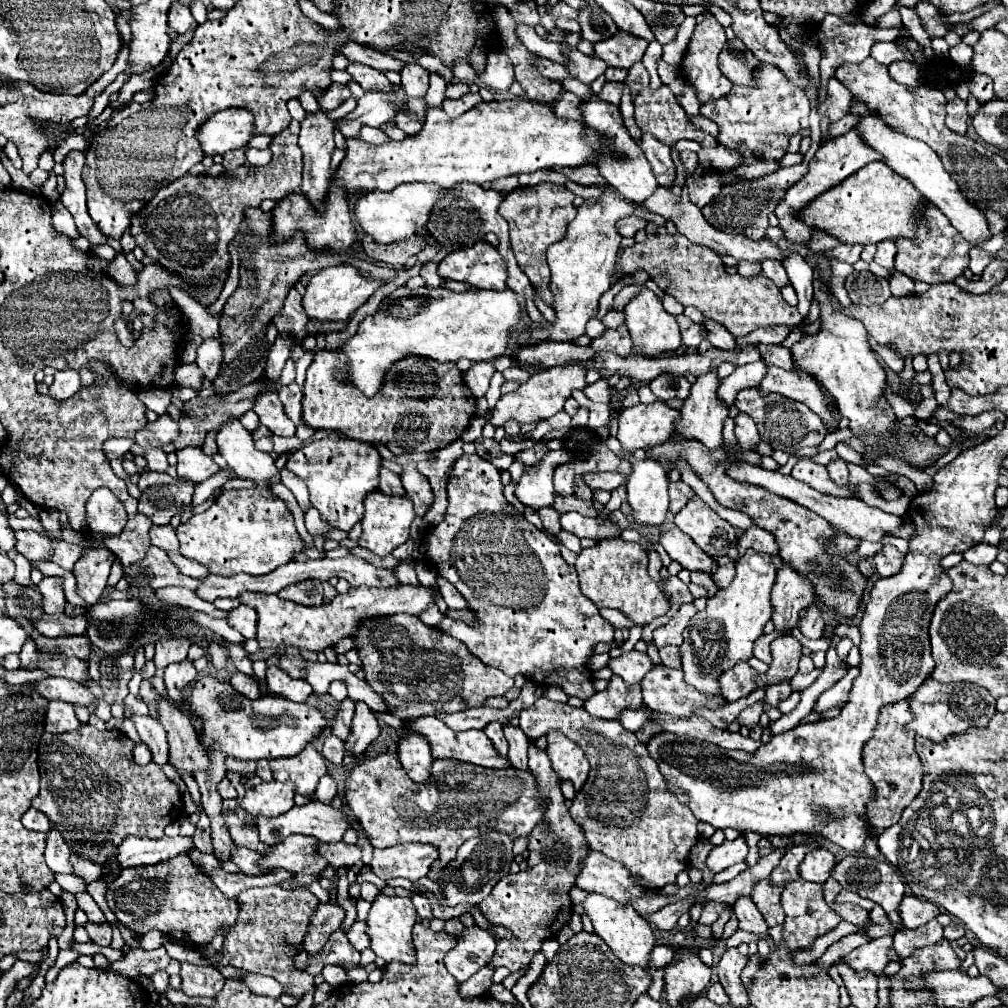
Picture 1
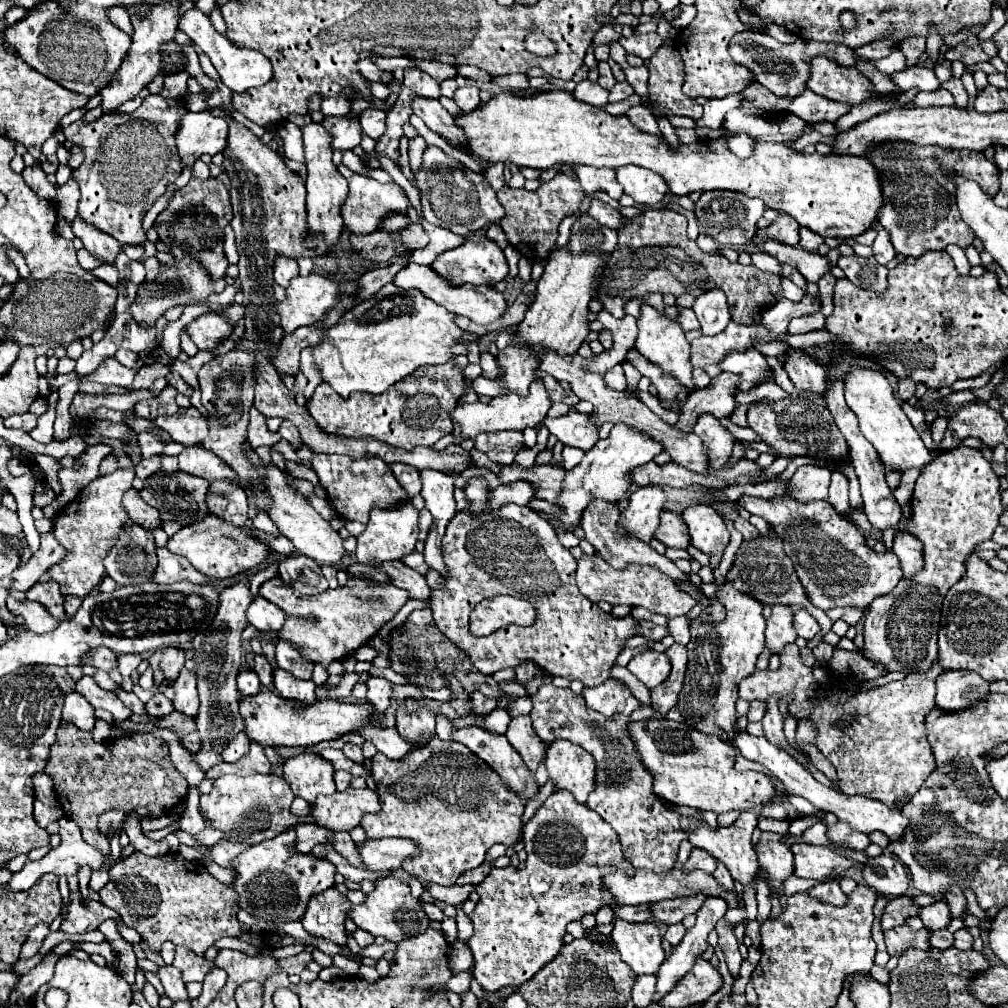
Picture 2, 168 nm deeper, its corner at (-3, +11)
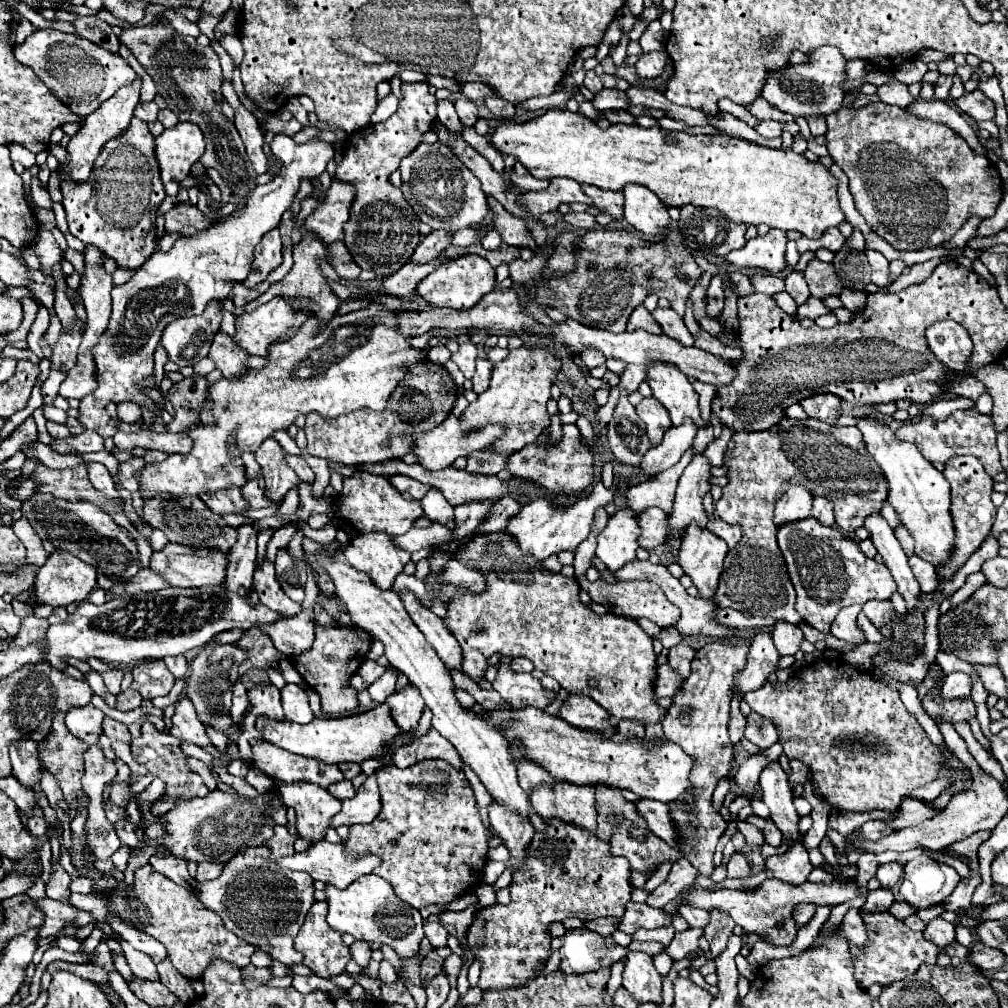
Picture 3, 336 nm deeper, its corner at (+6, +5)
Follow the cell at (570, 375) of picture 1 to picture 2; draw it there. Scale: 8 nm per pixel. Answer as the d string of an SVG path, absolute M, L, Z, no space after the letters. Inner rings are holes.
M537 380L537 384L531 384L529 394L525 398L517 396L517 394L505 394L505 396L497 396L493 398L489 404L469 404L459 400L459 404L453 408L453 412L449 414L453 422L457 422L461 426L461 438L475 438L481 432L499 432L499 430L525 430L525 428L537 428L543 418L547 416L547 410L551 408L551 400L545 392L543 380Z

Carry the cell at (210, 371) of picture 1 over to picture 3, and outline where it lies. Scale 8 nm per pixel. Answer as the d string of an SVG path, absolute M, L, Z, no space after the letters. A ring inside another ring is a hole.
M220 300L206 306L204 314L176 318L162 334L162 344L172 362L178 366L194 366L208 356L212 338L220 332Z

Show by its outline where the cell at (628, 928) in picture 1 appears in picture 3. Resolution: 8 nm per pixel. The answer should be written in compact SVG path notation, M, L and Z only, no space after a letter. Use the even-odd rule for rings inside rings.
M628 952L622 972L622 986L638 1002L662 1002L662 976L654 968L652 956L644 952Z

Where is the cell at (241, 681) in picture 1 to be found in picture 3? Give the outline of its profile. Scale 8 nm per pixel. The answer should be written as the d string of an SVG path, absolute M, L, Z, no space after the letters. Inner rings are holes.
M238 680L238 682L234 684L234 696L232 696L232 708L230 708L230 714L232 714L232 720L234 720L236 724L238 724L240 716L244 714L246 706L248 706L248 692L246 692L244 684L242 684L242 682Z

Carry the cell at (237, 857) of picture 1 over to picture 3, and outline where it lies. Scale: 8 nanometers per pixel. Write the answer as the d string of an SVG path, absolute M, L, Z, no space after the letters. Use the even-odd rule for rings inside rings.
M200 862L198 872L196 872L196 880L200 880L200 882L214 880L222 868L224 868L224 862Z

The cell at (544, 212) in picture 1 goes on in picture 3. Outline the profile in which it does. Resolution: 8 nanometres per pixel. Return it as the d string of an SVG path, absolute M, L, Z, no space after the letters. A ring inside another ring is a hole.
M552 178L546 190L526 192L520 198L520 204L524 206L524 210L528 210L528 214L532 216L540 216L542 212L558 210L558 206L564 202L566 204L582 202L582 204L592 206L592 202L588 202L588 196L582 192L580 184L572 182L572 178Z

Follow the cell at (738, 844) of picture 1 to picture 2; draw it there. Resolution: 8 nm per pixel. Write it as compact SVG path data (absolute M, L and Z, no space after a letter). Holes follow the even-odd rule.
M693 848L691 854L689 854L689 858L687 858L687 862L681 866L681 870L683 870L683 872L703 870L703 872L707 872L707 874L713 874L715 862L717 862L717 860L715 860L713 856L709 856L707 852L701 852L701 850Z

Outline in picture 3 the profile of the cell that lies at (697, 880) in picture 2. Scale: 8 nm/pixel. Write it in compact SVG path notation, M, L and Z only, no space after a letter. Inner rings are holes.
M770 878L770 880L764 880L764 884L760 884L754 890L714 890L714 892L710 892L708 888L690 888L690 890L680 894L680 898L682 898L680 904L704 908L704 910L714 910L714 908L724 910L746 932L756 932L760 936L766 936L766 938L770 938L770 942L774 946L790 946L799 928L792 917L792 911L796 904L812 902L816 906L824 906L824 904L826 906L836 906L836 904L852 900L856 896L858 896L856 882L838 884L838 880L834 880L832 886L812 884L812 882L804 882L800 886L788 886L786 882Z

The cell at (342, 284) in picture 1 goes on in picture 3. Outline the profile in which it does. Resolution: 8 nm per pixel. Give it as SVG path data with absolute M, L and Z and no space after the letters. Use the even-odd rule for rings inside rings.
M272 298L236 324L234 342L248 354L266 356L274 340L296 334L310 318L308 310L296 310L286 298Z

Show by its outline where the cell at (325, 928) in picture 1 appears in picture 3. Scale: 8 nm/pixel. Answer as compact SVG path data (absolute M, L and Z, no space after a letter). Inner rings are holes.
M314 902L294 938L294 948L304 954L304 964L322 978L342 974L352 958L340 932L328 926L326 914L328 902Z

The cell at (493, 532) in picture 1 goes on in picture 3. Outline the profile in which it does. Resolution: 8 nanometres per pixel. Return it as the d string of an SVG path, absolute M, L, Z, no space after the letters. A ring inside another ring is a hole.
M488 532L488 534L474 534L472 540L458 546L456 550L442 552L432 550L428 556L430 572L440 574L444 570L444 562L448 558L460 558L460 562L468 562L476 566L484 578L488 578L488 590L484 594L456 594L452 602L446 604L448 612L442 618L444 626L452 632L452 636L460 642L462 648L462 672L472 680L482 680L488 668L488 658L494 654L502 656L524 656L528 658L534 668L558 680L562 688L570 694L582 694L596 700L602 708L606 708L612 716L612 724L616 726L622 718L638 718L644 724L660 722L666 714L654 700L652 684L656 678L656 654L652 650L652 638L640 628L640 624L632 618L616 616L612 612L598 616L590 608L586 608L578 598L578 582L574 578L564 576L562 572L550 572L542 568L542 562L536 562L532 554L524 554L516 546L516 538L508 532ZM588 680L596 680L598 686L592 688Z

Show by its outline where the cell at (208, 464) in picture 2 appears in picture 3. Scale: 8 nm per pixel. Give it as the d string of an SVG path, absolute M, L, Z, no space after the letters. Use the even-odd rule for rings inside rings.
M240 488L236 490L218 490L216 494L200 494L200 500L208 504L208 508L216 514L228 514L228 512L244 512L246 502L242 498Z

